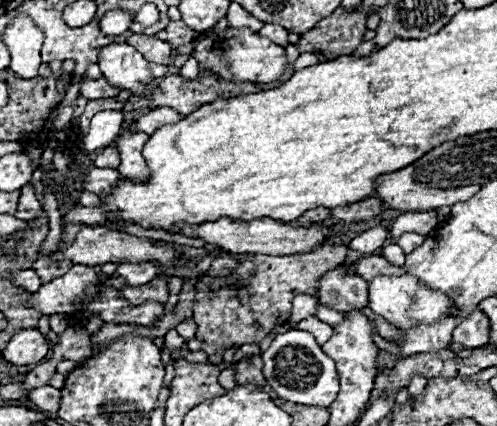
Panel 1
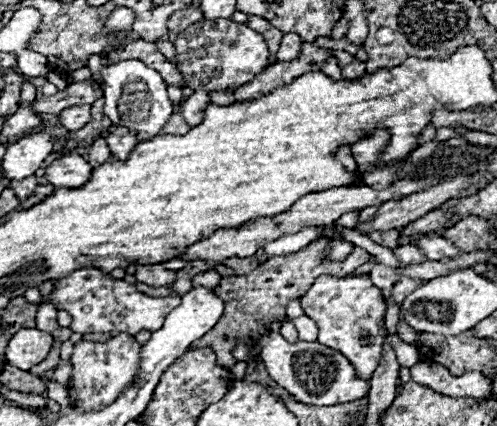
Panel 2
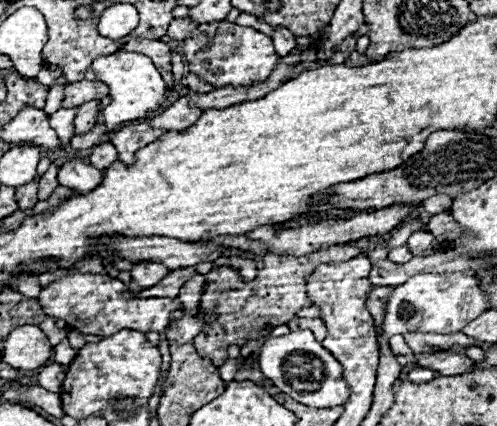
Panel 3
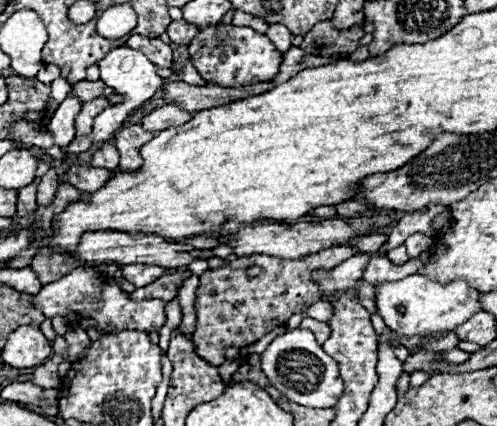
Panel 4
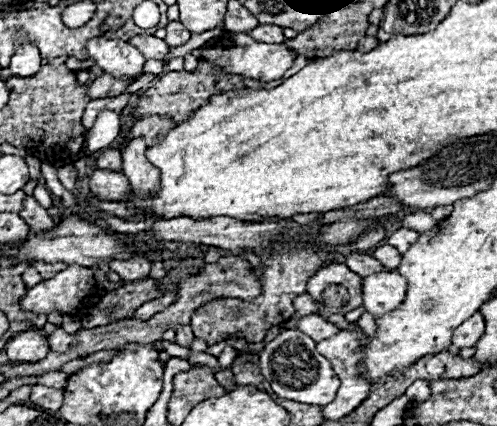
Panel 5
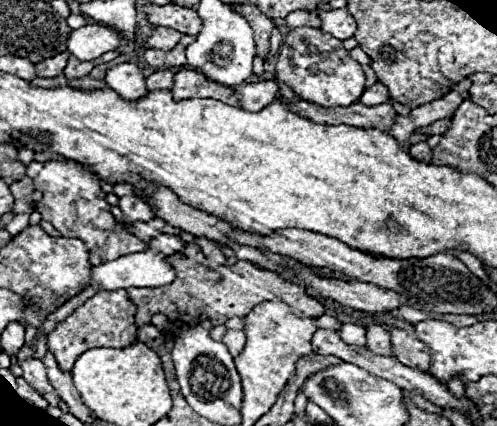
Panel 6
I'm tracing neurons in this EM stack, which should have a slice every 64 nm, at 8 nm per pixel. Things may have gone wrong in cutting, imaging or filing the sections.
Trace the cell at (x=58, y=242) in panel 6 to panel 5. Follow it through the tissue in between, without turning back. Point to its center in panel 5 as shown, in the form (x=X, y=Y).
(x=115, y=396)

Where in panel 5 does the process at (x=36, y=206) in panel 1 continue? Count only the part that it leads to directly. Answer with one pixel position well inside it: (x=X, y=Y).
(x=38, y=218)

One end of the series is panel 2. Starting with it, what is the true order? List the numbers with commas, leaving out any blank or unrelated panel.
2, 6, 3, 4, 1, 5

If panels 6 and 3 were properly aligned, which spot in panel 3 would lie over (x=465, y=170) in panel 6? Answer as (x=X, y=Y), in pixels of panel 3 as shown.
(x=402, y=55)

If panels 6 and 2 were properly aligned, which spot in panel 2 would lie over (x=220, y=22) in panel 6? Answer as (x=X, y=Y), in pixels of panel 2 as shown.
(x=117, y=72)

